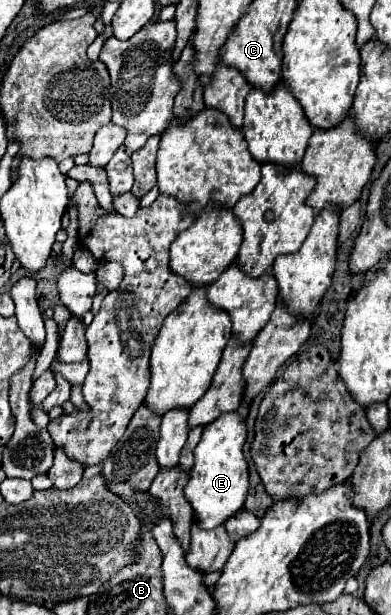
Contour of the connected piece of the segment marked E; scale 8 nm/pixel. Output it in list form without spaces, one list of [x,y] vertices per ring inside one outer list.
[[[226,413],[204,427],[202,439],[194,449],[194,467],[184,493],[194,509],[194,519],[202,529],[214,529],[244,507],[248,493],[248,461],[244,457],[246,423],[238,413]]]

